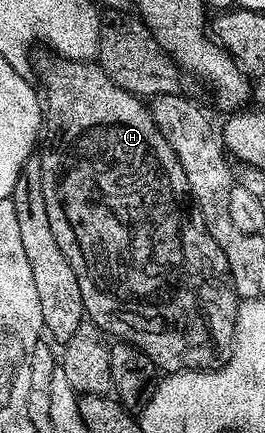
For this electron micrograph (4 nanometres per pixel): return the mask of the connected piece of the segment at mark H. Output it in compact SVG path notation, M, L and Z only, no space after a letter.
M47 53L35 60L34 67L40 70L42 87L42 103L46 108L46 139L48 144L39 152L42 165L42 197L46 201L46 217L50 217L50 229L54 233L54 241L58 241L58 249L66 253L66 261L70 261L70 269L74 269L74 277L78 277L78 289L82 289L82 305L84 314L95 323L101 331L117 340L132 343L154 366L164 373L173 371L215 371L224 366L232 355L232 341L236 337L236 311L238 296L236 286L232 283L232 274L228 271L226 253L210 237L206 229L206 221L201 219L192 201L192 193L188 189L186 173L166 137L158 129L149 104L141 96L132 95L92 61L65 59Z

